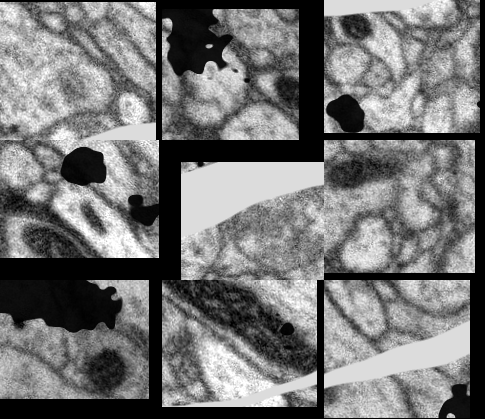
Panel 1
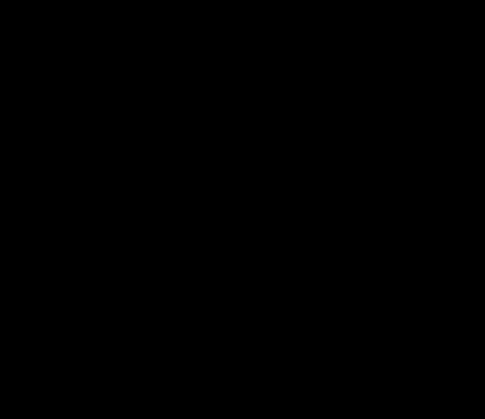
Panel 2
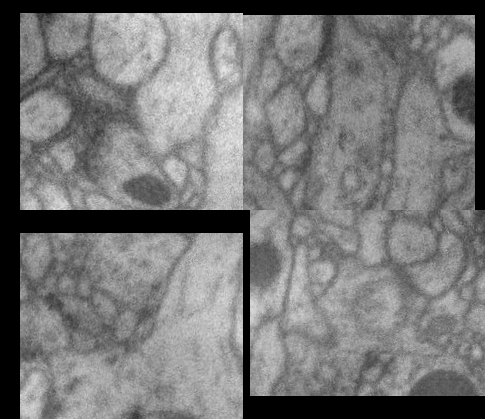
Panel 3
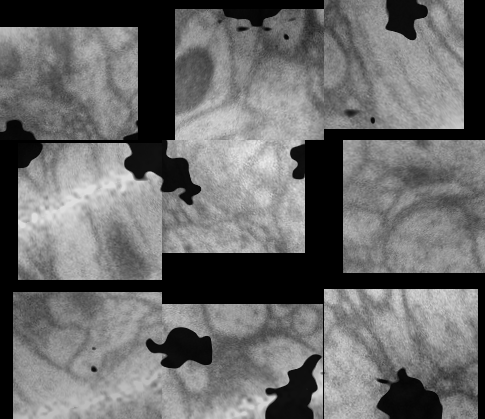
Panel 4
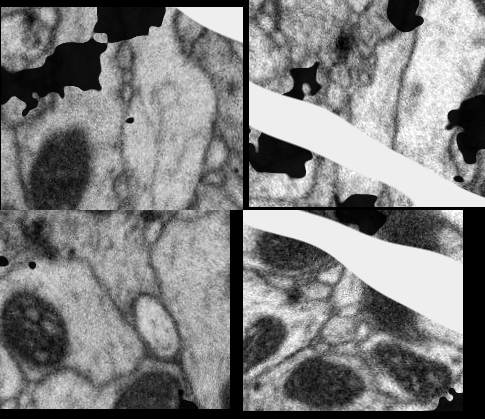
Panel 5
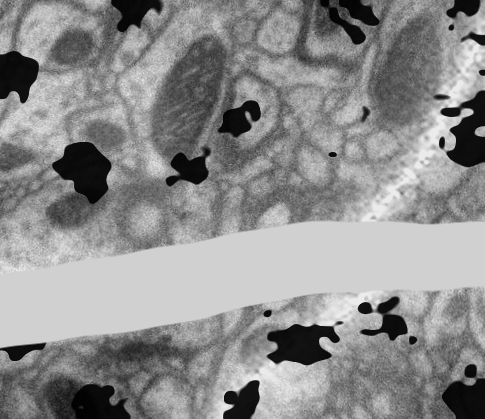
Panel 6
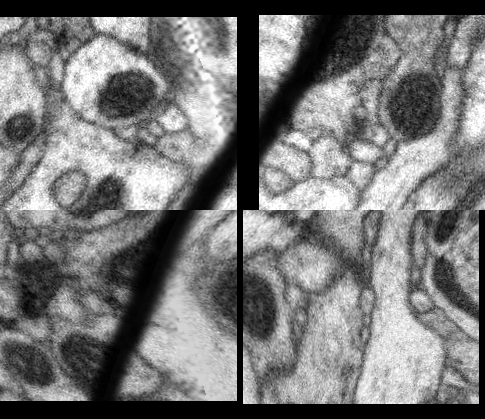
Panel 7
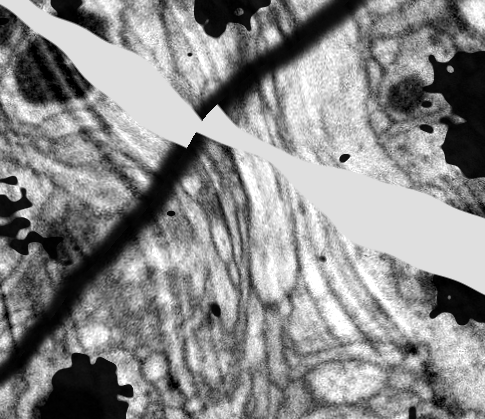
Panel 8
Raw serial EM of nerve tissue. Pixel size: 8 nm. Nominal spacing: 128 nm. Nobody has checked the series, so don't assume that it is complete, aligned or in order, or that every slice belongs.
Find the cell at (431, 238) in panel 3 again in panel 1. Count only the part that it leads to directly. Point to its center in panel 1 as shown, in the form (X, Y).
(345, 64)

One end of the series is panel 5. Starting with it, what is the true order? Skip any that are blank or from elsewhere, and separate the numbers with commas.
5, 7, 6, 1, 4, 8, 3

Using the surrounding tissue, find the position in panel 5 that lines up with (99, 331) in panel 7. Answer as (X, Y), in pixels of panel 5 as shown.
(36, 291)

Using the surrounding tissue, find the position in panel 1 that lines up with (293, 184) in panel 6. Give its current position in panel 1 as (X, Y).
(341, 34)

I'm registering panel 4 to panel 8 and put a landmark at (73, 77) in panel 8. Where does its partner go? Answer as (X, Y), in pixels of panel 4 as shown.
(202, 85)

